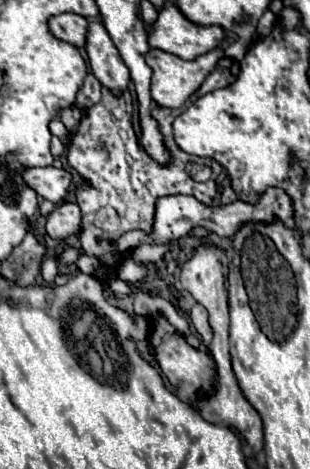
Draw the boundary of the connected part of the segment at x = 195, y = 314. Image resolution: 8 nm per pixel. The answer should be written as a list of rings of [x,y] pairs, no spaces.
[[[194,304],[192,310],[190,310],[190,318],[192,318],[192,324],[194,324],[196,332],[202,336],[202,340],[206,344],[210,344],[210,340],[212,340],[212,328],[208,324],[208,312],[206,312],[206,308],[202,304]]]

